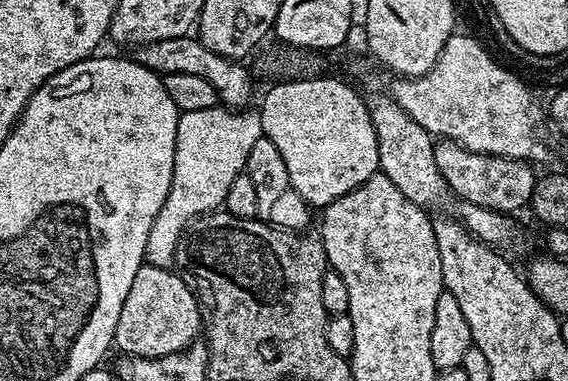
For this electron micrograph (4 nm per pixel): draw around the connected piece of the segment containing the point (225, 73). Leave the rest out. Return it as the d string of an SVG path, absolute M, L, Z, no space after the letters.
M195 35L166 38L162 42L150 42L139 45L135 49L134 59L151 72L159 72L161 77L170 74L198 74L198 78L206 78L210 86L214 86L219 103L225 108L244 110L249 107L248 99L252 96L252 80L243 67L243 63L228 60L221 54L208 50Z

